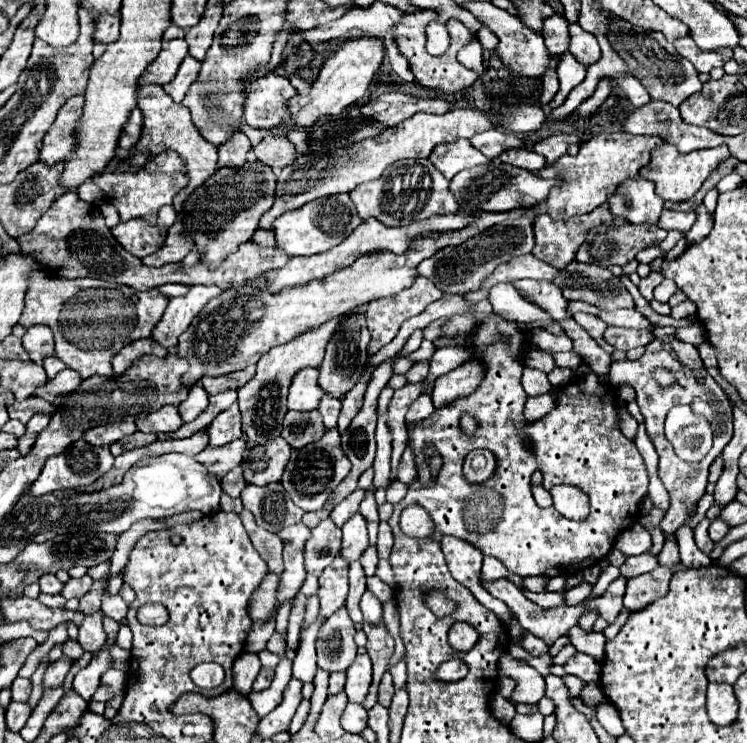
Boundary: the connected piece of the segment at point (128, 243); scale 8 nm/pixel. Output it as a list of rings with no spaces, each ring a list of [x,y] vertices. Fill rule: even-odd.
[[[130,219],[126,223],[118,223],[112,229],[112,235],[128,253],[140,259],[158,251],[164,243],[162,229],[146,219]]]

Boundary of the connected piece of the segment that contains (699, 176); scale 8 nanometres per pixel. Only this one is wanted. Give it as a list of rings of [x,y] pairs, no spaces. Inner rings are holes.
[[[662,145],[652,151],[652,159],[646,167],[642,167],[640,177],[654,181],[658,195],[668,201],[688,201],[694,197],[694,193],[702,187],[702,183],[708,179],[708,175],[718,167],[720,161],[730,159],[730,153],[726,145],[718,145],[714,149],[698,149],[692,153],[680,153],[676,147]]]

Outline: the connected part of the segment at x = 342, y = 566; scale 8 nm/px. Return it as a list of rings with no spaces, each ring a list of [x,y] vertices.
[[[338,555],[330,567],[320,575],[320,615],[330,617],[334,611],[344,607],[348,595],[348,561]]]

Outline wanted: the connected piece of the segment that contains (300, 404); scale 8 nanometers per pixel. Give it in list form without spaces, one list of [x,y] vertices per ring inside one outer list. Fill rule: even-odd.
[[[304,367],[294,375],[294,379],[290,383],[288,409],[296,409],[296,411],[316,409],[322,395],[324,395],[324,391],[318,387],[318,369]]]

